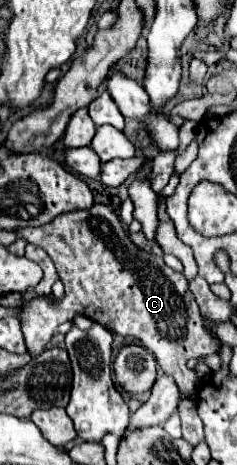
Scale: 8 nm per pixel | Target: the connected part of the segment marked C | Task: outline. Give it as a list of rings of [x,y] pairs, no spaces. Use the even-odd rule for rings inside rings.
[[[92,205],[84,211],[58,215],[58,219],[52,219],[42,227],[20,229],[20,235],[46,249],[64,283],[62,299],[50,301],[48,297],[42,297],[22,307],[20,323],[32,357],[44,351],[44,345],[52,339],[52,333],[60,323],[84,315],[122,337],[138,339],[154,353],[164,373],[176,379],[182,395],[196,389],[198,375],[186,367],[186,361],[212,355],[218,341],[204,329],[186,277],[170,269],[162,257],[138,249],[130,241],[120,217],[108,205]]]

